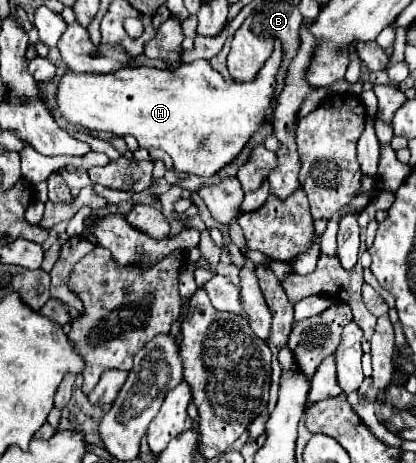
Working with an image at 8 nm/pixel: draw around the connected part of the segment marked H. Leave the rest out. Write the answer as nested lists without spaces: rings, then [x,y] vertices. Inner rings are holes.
[[[275,46],[275,52],[259,70],[259,78],[249,84],[241,82],[225,82],[219,72],[215,72],[207,60],[195,60],[191,64],[183,64],[179,70],[159,70],[149,66],[139,68],[121,68],[109,74],[97,72],[75,72],[65,70],[57,88],[57,112],[71,124],[81,126],[91,132],[111,132],[115,136],[131,134],[139,142],[141,148],[161,148],[171,160],[173,168],[183,174],[199,174],[213,176],[225,164],[229,164],[241,148],[247,144],[251,134],[259,128],[263,120],[271,120],[271,98],[275,92],[275,76],[281,64],[281,50]]]

